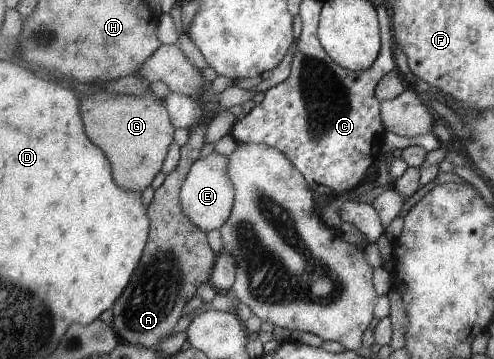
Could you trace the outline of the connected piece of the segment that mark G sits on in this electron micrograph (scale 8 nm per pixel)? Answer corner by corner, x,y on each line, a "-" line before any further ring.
104,87
96,93
84,93
82,97
82,117
86,131
96,145
102,146
113,162
117,185
122,189
144,191
164,167
165,157
175,141
175,126
164,99
156,94
124,95
110,93

